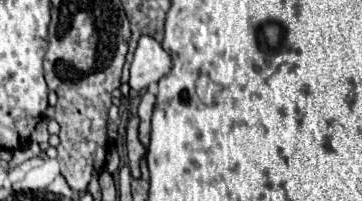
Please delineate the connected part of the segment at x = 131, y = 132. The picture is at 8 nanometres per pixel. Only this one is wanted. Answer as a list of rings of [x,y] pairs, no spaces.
[[[131,118],[127,124],[127,152],[129,152],[129,166],[131,166],[131,174],[133,178],[141,178],[141,170],[139,170],[139,162],[143,160],[143,156],[147,154],[145,146],[139,142],[137,138],[137,128],[139,128],[139,118]]]

